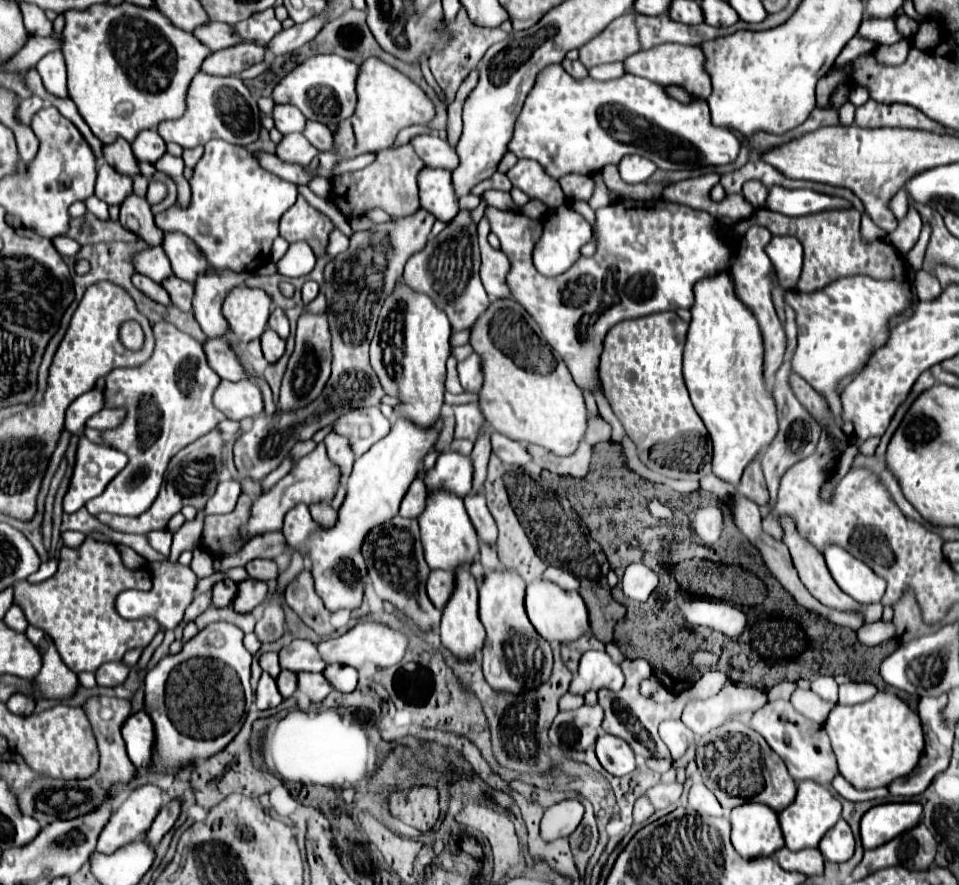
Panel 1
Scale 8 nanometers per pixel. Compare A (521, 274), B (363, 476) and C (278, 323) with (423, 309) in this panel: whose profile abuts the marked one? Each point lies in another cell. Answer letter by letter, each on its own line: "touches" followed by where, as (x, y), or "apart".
A: apart
B: touches (416, 424)
C: apart

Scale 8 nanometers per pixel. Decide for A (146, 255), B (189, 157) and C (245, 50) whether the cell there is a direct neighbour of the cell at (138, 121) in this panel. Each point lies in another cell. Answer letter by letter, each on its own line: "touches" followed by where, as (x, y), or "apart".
A: apart
B: apart
C: touches (203, 60)

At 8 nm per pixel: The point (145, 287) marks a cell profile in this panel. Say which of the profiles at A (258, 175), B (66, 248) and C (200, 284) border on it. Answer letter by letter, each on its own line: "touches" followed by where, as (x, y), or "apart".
A: apart
B: apart
C: apart

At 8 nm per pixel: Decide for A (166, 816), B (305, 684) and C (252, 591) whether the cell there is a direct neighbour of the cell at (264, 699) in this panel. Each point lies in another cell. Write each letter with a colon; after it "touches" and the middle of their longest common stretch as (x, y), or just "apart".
A: apart
B: apart
C: apart

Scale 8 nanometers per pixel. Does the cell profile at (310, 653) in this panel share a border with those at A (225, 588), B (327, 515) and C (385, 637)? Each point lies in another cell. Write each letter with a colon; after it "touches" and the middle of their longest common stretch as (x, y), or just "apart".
A: apart
B: apart
C: touches (320, 655)

